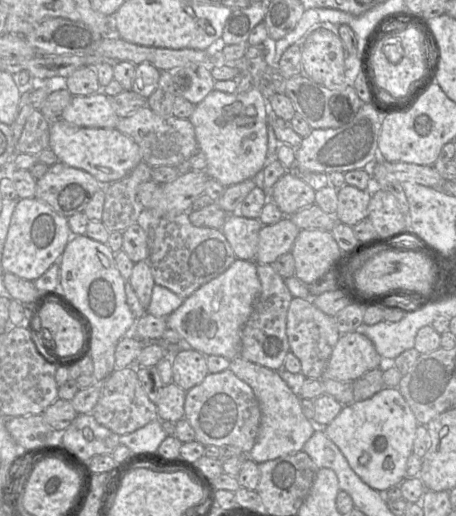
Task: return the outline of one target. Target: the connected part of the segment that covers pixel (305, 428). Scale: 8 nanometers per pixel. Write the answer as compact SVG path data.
M241 356L231 360L229 369L252 388L260 408L258 434L248 457L260 464L302 451L304 444L317 430L317 426L304 416L301 398L288 387L278 371L247 361Z

